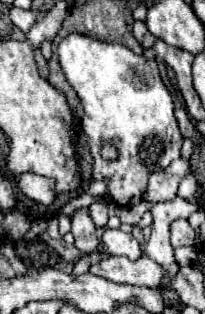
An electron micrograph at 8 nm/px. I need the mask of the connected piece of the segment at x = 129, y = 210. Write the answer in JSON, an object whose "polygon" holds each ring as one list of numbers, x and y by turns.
{"polygon":[[141,201,131,207,123,207,119,216,121,223,137,225,146,211,154,207,154,203]]}

